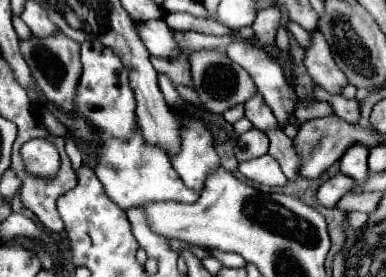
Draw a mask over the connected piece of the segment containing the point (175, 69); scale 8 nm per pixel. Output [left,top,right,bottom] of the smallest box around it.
[151,55,191,85]

